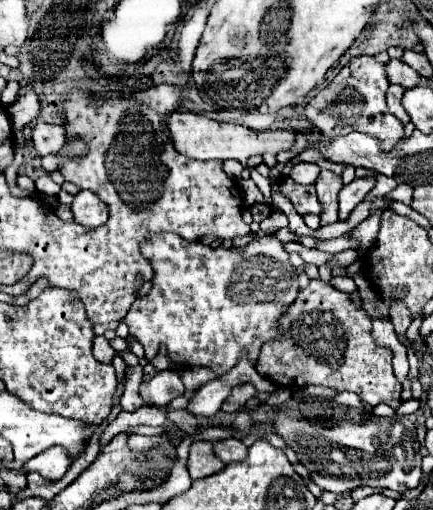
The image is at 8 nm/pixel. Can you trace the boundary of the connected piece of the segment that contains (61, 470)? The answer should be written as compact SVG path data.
M48 448L46 452L28 460L22 470L26 474L32 470L40 472L48 480L60 480L66 474L66 470L72 466L72 462L74 460L70 460L70 456L66 456L66 452L62 452L62 448Z

